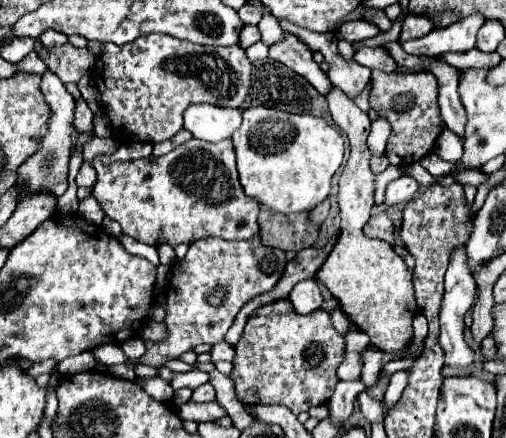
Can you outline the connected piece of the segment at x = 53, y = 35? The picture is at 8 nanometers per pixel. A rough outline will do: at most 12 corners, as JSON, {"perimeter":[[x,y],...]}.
{"perimeter":[[48,29],[38,37],[44,47],[64,45],[64,33]]}

